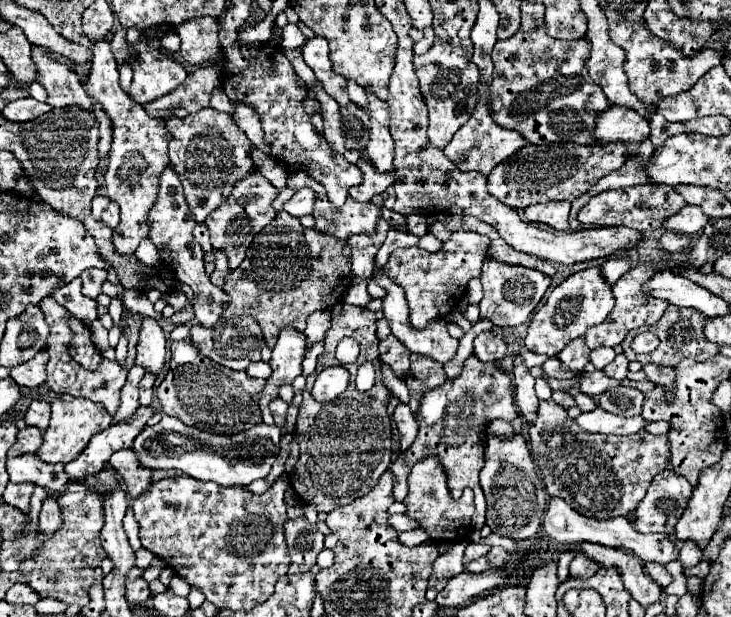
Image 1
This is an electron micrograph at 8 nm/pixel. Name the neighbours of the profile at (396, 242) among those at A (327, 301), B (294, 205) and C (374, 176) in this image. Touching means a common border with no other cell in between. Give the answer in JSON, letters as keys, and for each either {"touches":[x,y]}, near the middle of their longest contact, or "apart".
{"A":"apart","B":"apart","C":"apart"}

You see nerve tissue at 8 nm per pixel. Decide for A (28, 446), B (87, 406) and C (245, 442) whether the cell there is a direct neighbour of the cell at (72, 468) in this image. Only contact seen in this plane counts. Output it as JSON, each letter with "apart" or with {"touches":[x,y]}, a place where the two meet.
{"A":"apart","B":{"touches":[88,442]},"C":{"touches":[137,435]}}

